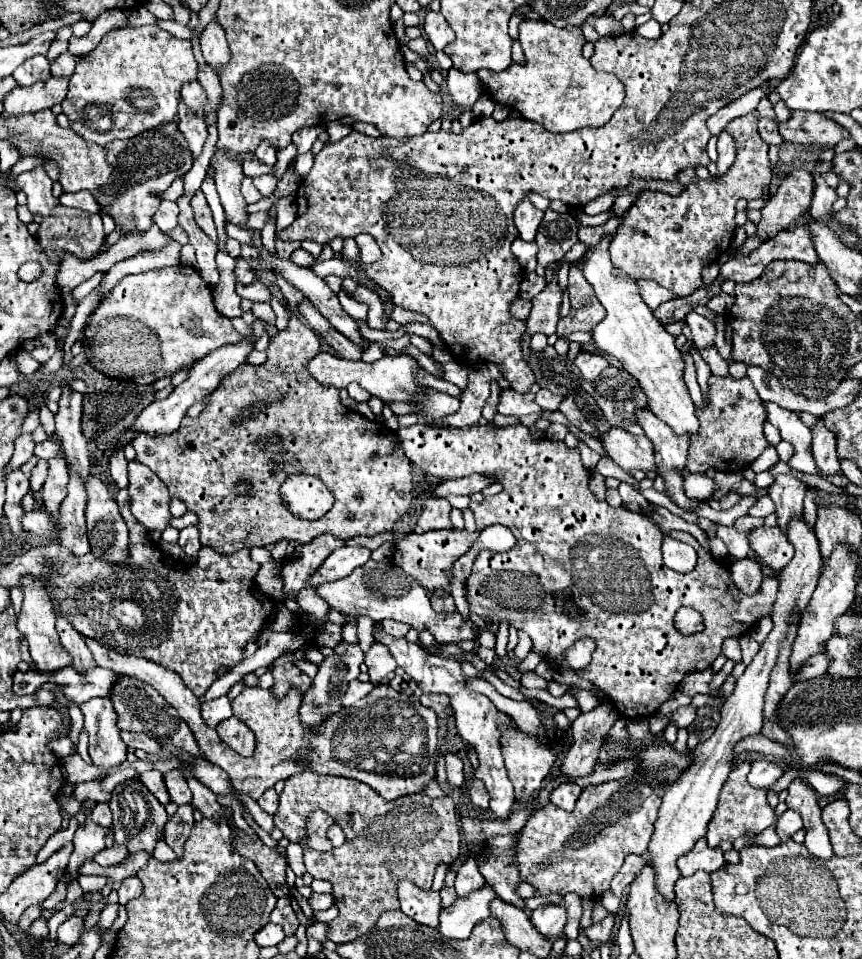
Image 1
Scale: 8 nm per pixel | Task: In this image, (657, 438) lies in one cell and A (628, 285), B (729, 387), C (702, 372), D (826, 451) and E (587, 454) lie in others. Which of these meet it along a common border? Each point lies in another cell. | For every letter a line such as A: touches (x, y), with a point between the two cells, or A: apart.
A: touches (666, 422)
B: touches (687, 451)
C: apart
D: apart
E: apart

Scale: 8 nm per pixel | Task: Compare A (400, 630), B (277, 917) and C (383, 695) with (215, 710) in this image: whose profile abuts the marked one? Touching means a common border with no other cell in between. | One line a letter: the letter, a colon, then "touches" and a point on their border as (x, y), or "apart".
A: apart
B: apart
C: touches (203, 719)

